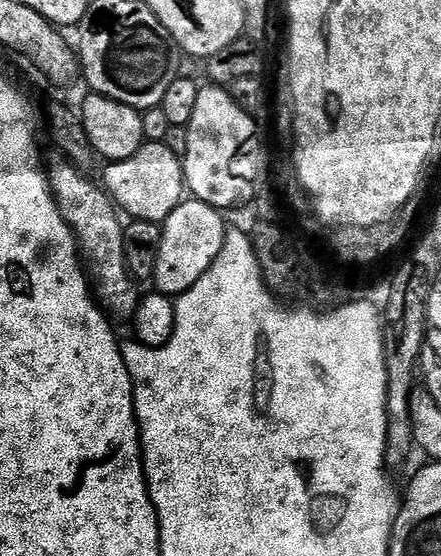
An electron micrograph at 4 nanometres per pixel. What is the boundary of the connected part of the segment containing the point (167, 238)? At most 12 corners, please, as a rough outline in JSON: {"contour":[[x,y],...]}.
{"contour":[[189,197],[161,227],[156,290],[182,295],[211,269],[227,224]]}

